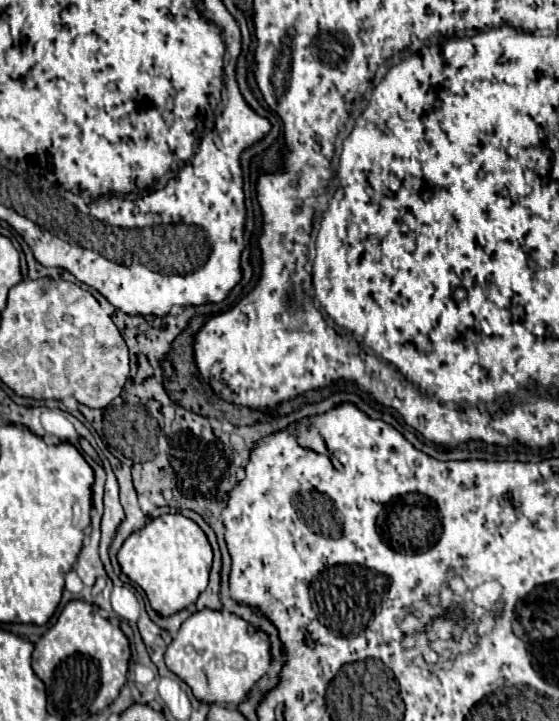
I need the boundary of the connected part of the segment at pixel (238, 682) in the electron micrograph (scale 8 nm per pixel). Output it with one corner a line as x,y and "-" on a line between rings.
204,608
188,616
176,638
166,650
166,666
184,680
200,704
234,704
244,702
254,684
272,664
272,646
262,630
250,632
250,624
238,614

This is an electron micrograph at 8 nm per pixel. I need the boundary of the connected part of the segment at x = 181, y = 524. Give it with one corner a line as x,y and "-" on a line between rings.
162,514
154,520
150,520
142,530
130,534
130,538
126,538
126,542
122,544
120,552
118,552
118,562
122,566
122,572
136,582
148,596
152,608
160,614
160,616
172,616
188,606
192,606
200,592
206,590
208,586
208,574
210,574
210,566
212,566
212,546
206,538
206,534
202,532
202,528
182,516
182,514

